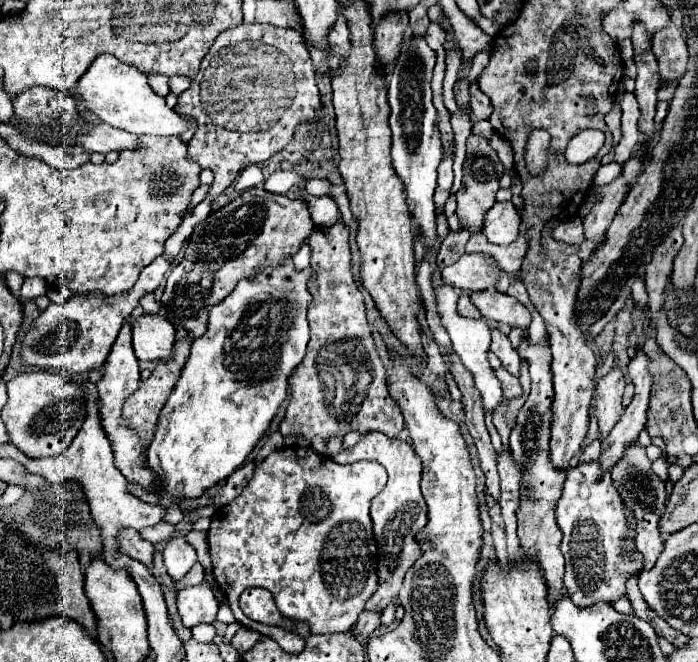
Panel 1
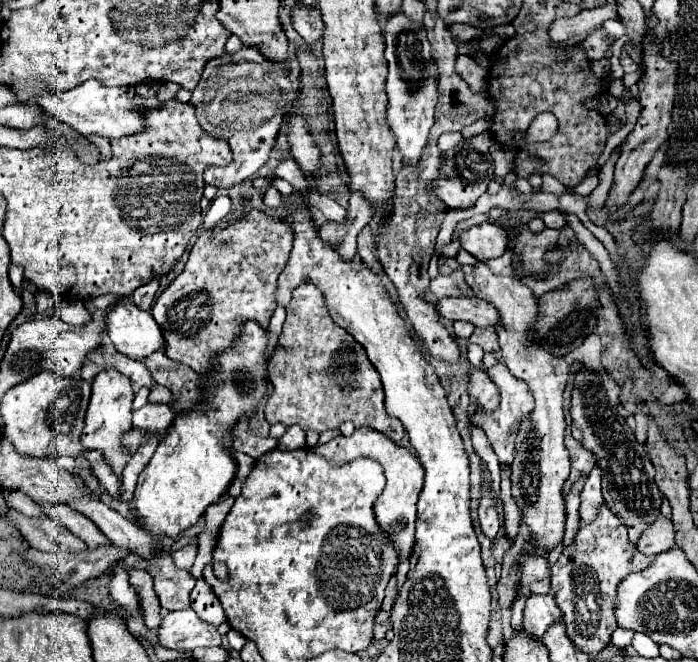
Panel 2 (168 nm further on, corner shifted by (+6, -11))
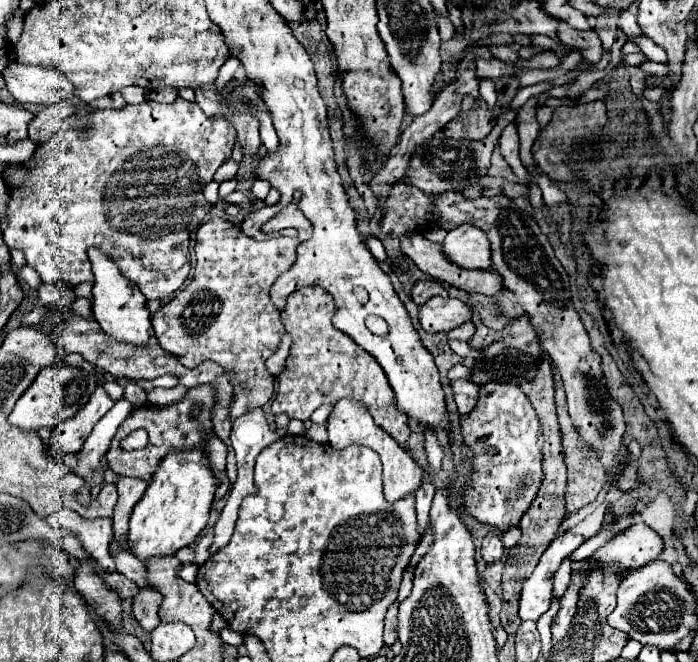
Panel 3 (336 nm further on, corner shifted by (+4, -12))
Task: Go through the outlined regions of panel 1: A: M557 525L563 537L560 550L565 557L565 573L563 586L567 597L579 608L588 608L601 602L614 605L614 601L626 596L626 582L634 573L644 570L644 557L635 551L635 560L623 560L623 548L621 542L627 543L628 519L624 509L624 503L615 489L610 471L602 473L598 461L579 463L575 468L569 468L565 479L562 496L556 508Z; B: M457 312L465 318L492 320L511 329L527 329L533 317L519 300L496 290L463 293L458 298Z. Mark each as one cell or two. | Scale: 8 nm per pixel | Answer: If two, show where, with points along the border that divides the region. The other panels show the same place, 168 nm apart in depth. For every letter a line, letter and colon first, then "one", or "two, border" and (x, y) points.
A: one
B: two, border (467, 292), (470, 301), (482, 318)

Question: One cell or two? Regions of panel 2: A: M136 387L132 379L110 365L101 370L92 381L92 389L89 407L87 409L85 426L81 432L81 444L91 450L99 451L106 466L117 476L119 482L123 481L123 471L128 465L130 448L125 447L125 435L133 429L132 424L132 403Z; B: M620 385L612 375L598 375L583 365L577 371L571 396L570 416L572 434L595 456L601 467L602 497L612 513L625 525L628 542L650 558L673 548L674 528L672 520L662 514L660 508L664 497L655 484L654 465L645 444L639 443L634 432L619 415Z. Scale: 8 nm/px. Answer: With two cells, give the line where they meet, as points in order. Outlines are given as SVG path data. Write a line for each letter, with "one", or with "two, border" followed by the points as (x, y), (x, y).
A: one
B: two, border (660, 515), (638, 538), (637, 545)

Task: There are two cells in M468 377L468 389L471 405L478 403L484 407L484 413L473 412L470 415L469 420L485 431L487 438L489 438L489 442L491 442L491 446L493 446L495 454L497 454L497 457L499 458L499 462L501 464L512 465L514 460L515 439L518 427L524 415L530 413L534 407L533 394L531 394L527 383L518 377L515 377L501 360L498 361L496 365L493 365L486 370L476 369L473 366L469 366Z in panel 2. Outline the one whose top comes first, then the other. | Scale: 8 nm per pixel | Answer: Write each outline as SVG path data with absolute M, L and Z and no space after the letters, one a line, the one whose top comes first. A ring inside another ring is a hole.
M501 360L498 361L496 365L487 368L486 372L499 389L501 395L499 408L488 413L473 412L469 420L485 431L487 438L489 438L489 442L491 442L491 446L493 446L495 454L497 454L499 458L499 462L501 464L512 465L518 427L524 415L530 413L534 407L533 394L531 394L527 383L515 377Z
M469 366L469 398L471 405L476 403L484 407L484 413L493 412L499 408L501 395L497 385L489 378L486 370Z

